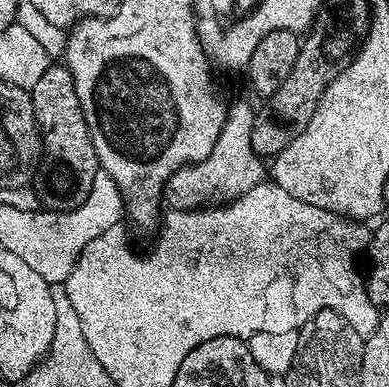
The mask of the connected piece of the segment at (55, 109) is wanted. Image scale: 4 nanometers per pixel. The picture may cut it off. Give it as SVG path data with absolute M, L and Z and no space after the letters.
M50 65L46 73L31 87L36 123L40 126L42 155L48 159L48 180L42 188L42 203L55 212L67 212L82 205L90 193L100 162L90 138L90 129L78 101L74 77L67 65Z

